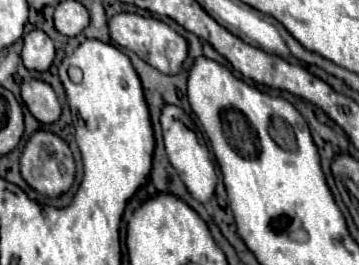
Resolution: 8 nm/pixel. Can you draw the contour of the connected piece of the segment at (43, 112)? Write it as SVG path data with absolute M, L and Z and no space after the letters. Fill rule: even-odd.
M24 81L22 83L22 101L26 103L32 117L44 125L52 125L60 119L60 101L54 89L44 81Z

